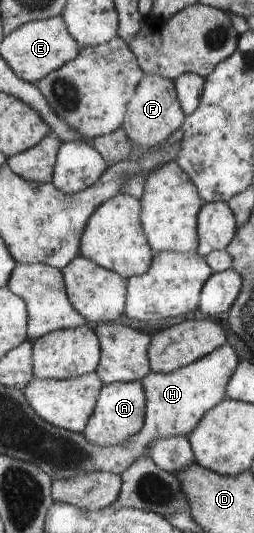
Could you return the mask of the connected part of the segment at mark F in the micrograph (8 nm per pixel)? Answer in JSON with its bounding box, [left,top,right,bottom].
[122,73,187,149]

